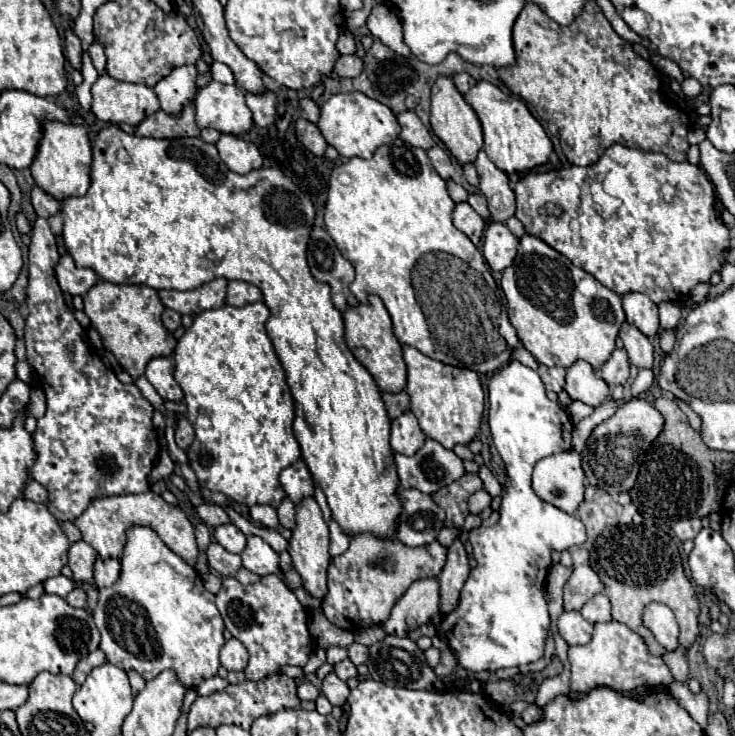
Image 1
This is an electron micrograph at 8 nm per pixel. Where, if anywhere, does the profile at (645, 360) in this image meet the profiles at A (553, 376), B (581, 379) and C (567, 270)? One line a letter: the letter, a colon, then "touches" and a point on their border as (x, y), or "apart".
A: apart
B: apart
C: touches (620, 327)

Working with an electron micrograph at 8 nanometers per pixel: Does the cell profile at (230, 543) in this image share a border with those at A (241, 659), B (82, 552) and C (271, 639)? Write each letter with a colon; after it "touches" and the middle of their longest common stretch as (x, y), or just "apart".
A: apart
B: apart
C: apart

